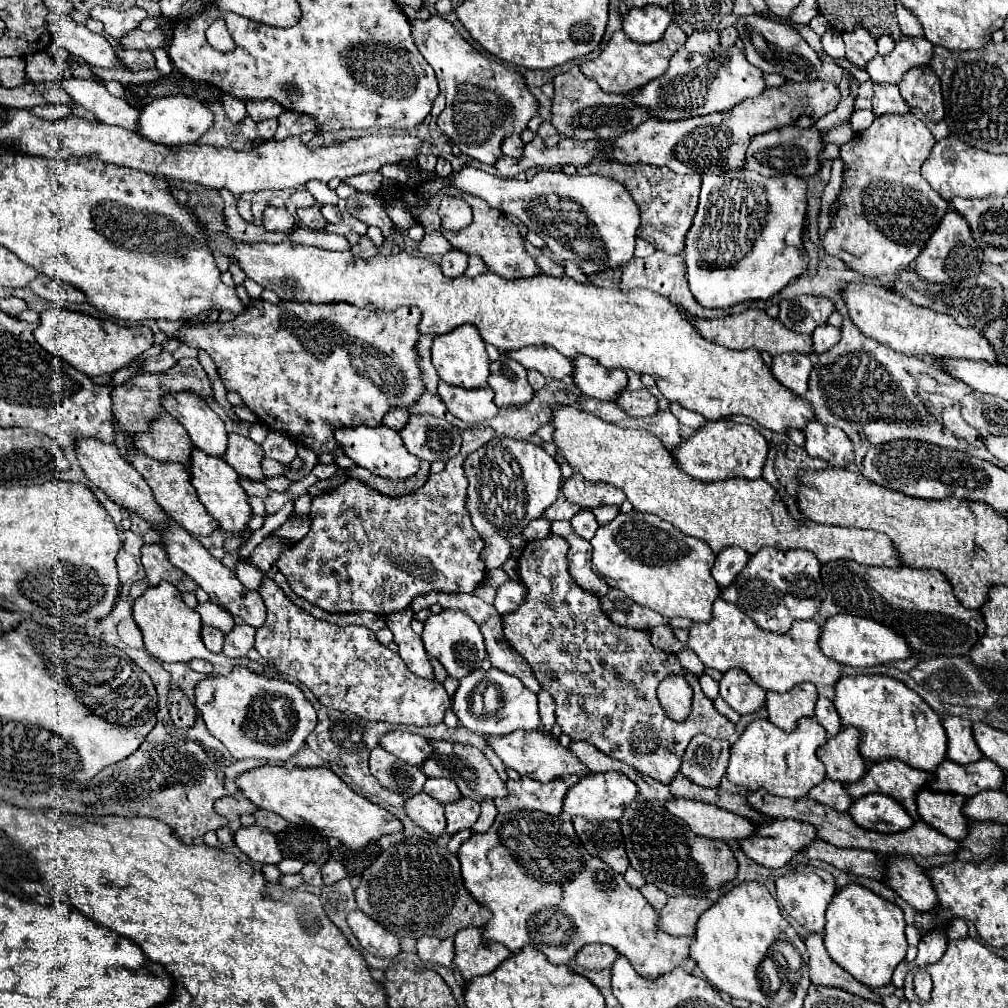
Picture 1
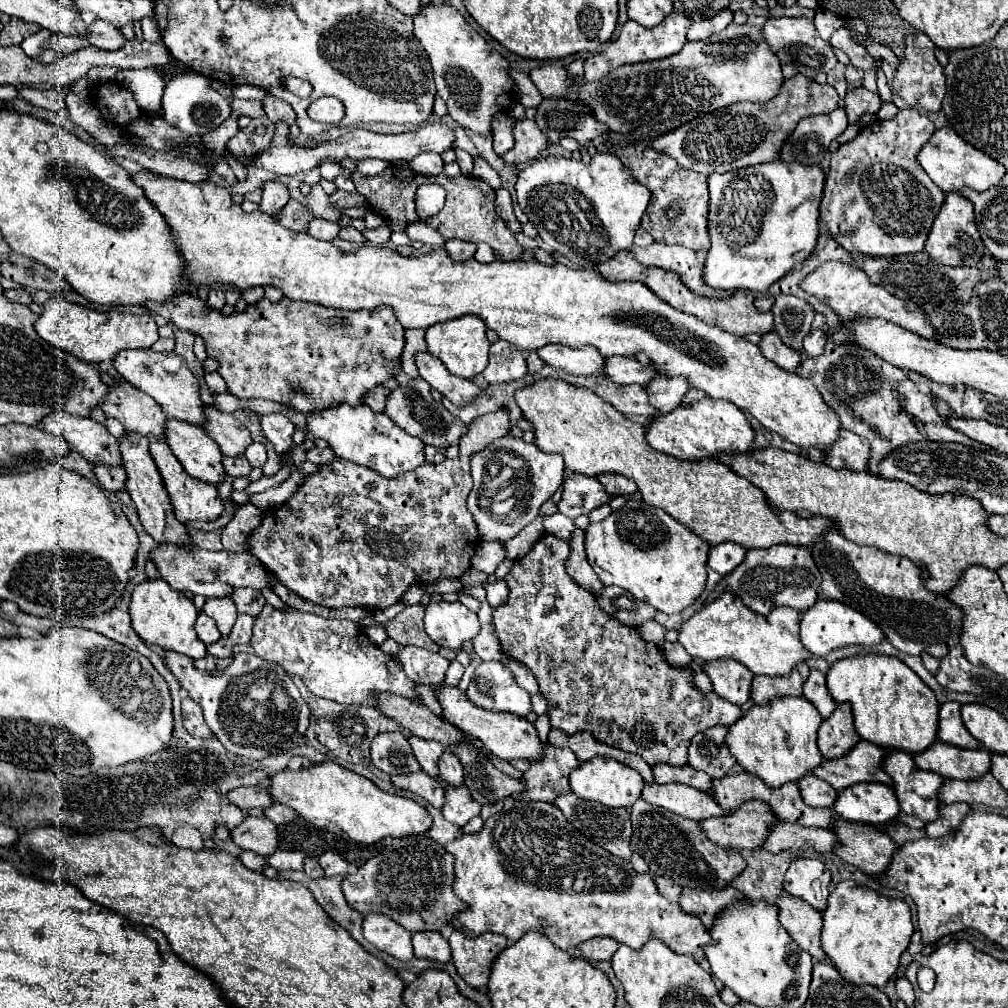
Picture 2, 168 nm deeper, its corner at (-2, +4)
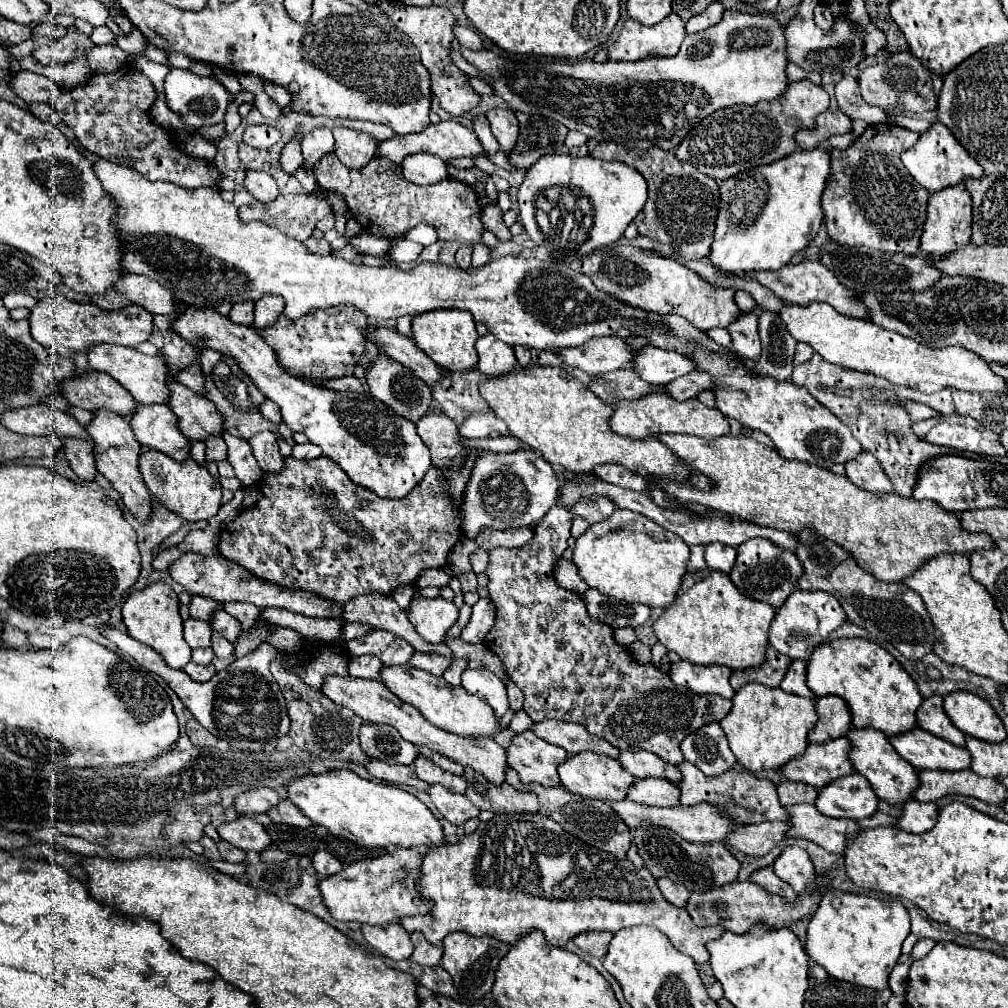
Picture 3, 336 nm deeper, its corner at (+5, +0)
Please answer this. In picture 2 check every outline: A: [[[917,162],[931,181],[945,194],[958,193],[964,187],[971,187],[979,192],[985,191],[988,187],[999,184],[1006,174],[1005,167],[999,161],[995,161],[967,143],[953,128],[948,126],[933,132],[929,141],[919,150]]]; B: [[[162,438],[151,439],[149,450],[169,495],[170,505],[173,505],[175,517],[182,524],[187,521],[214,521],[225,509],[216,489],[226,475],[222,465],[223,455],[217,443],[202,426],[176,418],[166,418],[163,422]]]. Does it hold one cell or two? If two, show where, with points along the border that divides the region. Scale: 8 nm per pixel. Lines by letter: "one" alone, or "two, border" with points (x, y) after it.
A: one
B: two, border (163, 438), (172, 454), (190, 476), (216, 485)

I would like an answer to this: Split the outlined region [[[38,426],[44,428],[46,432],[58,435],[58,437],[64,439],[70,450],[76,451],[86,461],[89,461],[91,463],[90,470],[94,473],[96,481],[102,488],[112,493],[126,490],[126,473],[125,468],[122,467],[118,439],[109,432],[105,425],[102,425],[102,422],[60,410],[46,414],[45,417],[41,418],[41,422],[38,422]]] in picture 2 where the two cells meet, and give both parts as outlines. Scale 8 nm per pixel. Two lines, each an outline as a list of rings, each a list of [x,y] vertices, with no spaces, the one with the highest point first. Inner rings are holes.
[[[60,410],[46,414],[38,426],[64,439],[70,450],[81,454],[90,463],[122,466],[118,439],[102,422]]]
[[[92,462],[90,470],[94,473],[96,481],[107,491],[116,493],[120,490],[126,490],[125,468],[120,465],[105,465],[104,462]]]

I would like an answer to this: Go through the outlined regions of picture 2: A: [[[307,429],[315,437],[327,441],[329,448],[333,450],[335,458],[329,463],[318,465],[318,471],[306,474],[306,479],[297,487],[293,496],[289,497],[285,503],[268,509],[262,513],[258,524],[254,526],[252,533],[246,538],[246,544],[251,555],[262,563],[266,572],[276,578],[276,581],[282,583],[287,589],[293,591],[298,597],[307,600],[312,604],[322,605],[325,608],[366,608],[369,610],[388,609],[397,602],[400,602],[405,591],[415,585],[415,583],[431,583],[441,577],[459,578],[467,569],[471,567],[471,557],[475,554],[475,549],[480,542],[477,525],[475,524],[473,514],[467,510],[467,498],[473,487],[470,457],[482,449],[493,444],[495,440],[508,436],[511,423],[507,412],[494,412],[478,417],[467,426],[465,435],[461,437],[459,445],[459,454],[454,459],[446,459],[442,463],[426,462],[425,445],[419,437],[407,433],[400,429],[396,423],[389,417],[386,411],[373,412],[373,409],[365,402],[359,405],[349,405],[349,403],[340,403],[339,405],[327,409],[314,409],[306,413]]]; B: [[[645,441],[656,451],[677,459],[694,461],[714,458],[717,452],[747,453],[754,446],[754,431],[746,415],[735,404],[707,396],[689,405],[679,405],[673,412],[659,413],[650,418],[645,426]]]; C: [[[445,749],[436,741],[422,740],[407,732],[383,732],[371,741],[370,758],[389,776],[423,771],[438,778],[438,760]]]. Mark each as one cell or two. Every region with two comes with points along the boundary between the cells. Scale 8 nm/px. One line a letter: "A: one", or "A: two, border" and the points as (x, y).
A: two, border (335, 458), (343, 458), (363, 464), (385, 477), (411, 471), (426, 462)
B: one
C: two, border (409, 735), (407, 737), (408, 743), (422, 770)

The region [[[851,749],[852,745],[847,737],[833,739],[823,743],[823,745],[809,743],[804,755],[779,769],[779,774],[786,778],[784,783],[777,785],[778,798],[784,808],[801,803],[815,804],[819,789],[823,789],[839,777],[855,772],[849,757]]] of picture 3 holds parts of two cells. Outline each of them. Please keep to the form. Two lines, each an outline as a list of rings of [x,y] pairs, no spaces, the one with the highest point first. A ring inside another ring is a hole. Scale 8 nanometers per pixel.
[[[847,737],[833,739],[823,745],[809,743],[804,755],[784,765],[779,774],[786,780],[823,789],[839,777],[855,772],[849,757],[851,749]]]
[[[786,780],[777,785],[777,793],[780,803],[784,808],[801,803],[815,804],[818,798],[818,790],[812,785],[798,781]]]

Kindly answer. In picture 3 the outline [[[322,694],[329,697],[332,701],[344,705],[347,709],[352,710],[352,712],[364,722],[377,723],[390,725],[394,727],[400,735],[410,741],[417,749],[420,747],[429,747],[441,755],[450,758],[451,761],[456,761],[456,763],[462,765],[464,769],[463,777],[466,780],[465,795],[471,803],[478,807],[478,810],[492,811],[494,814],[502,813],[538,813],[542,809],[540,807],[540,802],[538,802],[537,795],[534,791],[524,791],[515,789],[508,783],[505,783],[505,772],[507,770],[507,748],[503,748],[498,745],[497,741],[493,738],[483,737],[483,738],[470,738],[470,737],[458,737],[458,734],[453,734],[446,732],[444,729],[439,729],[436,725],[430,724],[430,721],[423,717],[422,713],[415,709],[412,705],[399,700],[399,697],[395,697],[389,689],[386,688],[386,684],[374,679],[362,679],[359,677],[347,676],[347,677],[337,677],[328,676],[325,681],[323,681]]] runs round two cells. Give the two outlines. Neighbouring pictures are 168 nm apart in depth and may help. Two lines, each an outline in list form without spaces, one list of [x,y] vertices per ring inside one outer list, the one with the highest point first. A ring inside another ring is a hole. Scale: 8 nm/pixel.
[[[328,676],[323,681],[322,694],[332,701],[344,705],[364,722],[390,725],[394,727],[400,735],[410,741],[417,749],[429,747],[441,755],[450,758],[451,761],[462,765],[464,768],[471,768],[481,774],[483,778],[491,781],[491,784],[500,785],[505,782],[505,772],[507,770],[507,748],[498,745],[493,738],[470,738],[458,737],[458,734],[446,732],[423,717],[422,713],[412,705],[395,697],[386,684],[374,679],[362,679],[359,677]]]
[[[465,768],[465,795],[478,810],[502,813],[538,813],[542,809],[534,791],[515,789],[508,783],[491,784],[481,774],[471,768]]]

